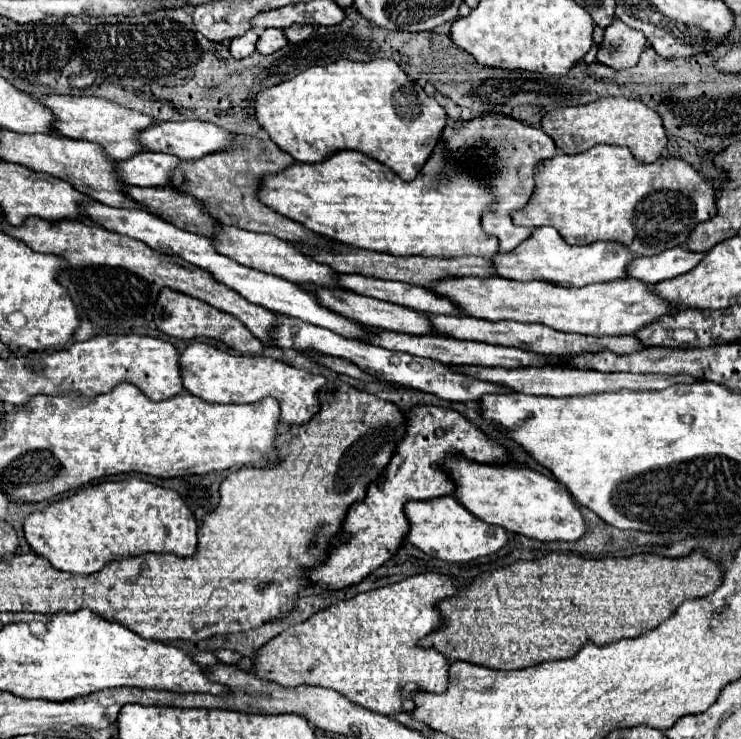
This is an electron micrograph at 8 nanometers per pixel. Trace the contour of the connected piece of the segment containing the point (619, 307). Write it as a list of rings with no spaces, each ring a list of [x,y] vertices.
[[[456,277],[436,281],[428,287],[440,297],[450,299],[460,313],[484,321],[524,321],[542,323],[564,333],[584,335],[634,335],[640,327],[658,321],[674,311],[670,303],[664,303],[652,293],[652,285],[618,279],[600,285],[586,285],[582,289],[560,287],[548,281],[510,281],[502,277]]]

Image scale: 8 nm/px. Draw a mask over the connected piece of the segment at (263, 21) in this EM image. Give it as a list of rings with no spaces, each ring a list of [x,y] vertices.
[[[280,7],[280,9],[274,9],[274,11],[268,11],[268,13],[260,13],[252,25],[254,27],[260,27],[260,29],[266,29],[266,27],[276,27],[276,29],[286,29],[288,27],[288,15],[286,15],[286,7]]]

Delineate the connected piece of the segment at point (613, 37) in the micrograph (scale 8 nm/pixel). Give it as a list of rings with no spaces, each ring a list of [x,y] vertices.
[[[614,19],[614,23],[604,31],[604,39],[602,45],[598,47],[596,61],[616,71],[628,69],[638,63],[644,45],[646,45],[644,33],[628,27],[620,19]]]

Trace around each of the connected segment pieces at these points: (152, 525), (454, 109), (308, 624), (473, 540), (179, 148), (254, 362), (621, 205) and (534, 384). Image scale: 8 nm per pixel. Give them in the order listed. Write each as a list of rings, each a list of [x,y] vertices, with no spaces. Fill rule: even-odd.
[[[140,477],[88,485],[24,521],[24,535],[32,551],[66,573],[96,573],[114,559],[144,553],[192,557],[198,543],[196,533],[196,519],[180,495]]]
[[[436,91],[433,95],[442,107],[444,107],[444,111],[446,111],[446,115],[448,115],[448,119],[458,119],[460,117],[460,107],[458,105],[454,105],[448,97],[444,97],[444,95],[440,95],[438,91]]]
[[[420,573],[404,581],[398,581],[394,585],[360,593],[348,601],[340,601],[324,611],[310,615],[304,623],[288,627],[286,631],[276,635],[270,643],[266,643],[258,651],[254,673],[262,679],[270,679],[284,687],[316,685],[316,687],[336,689],[340,695],[344,695],[352,703],[358,703],[360,707],[370,709],[374,713],[394,715],[400,711],[410,711],[412,703],[402,699],[402,687],[408,681],[416,683],[420,689],[430,693],[446,691],[450,661],[442,653],[436,653],[434,649],[418,647],[418,641],[426,633],[432,633],[444,625],[444,619],[440,611],[436,609],[436,605],[442,599],[456,597],[460,587],[464,585],[448,575]]]
[[[454,495],[436,497],[428,501],[410,501],[404,507],[404,513],[410,525],[406,541],[424,551],[426,555],[434,555],[450,563],[466,563],[478,557],[486,557],[490,553],[496,553],[508,543],[506,531],[502,527],[476,519],[456,501]]]
[[[170,121],[170,123],[152,123],[148,131],[140,131],[140,143],[148,147],[148,151],[164,151],[176,155],[178,159],[200,159],[208,153],[222,151],[232,143],[232,137],[222,127],[206,121]]]
[[[206,343],[188,345],[180,357],[180,369],[184,389],[206,403],[254,403],[264,397],[274,397],[282,407],[280,423],[286,425],[306,423],[318,413],[318,391],[326,383],[322,375],[312,375],[288,363],[262,355],[232,355]]]
[[[596,145],[578,155],[556,155],[536,165],[536,191],[528,207],[512,213],[512,223],[528,228],[554,227],[570,245],[588,245],[594,241],[614,241],[632,251],[634,257],[660,255],[666,249],[684,245],[694,227],[716,215],[714,187],[696,169],[680,159],[664,159],[644,165],[634,159],[628,147]]]
[[[452,367],[452,371],[460,371],[464,375],[476,375],[476,379],[484,379],[488,383],[504,383],[504,387],[512,387],[516,393],[526,395],[552,395],[552,397],[568,397],[568,395],[588,395],[596,391],[620,391],[620,389],[666,389],[672,383],[694,383],[696,379],[690,375],[636,375],[636,373],[600,373],[600,371],[582,371],[574,367]]]

